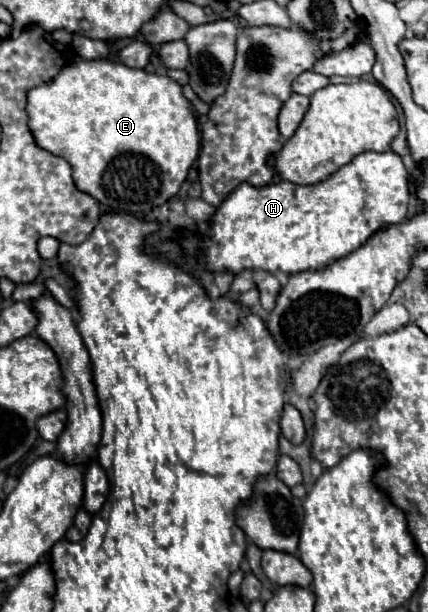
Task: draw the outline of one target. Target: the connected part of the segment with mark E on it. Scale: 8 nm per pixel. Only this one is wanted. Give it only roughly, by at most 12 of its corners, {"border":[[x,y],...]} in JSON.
{"border":[[114,60],[28,92],[78,190],[146,216],[200,132],[182,86]]}

